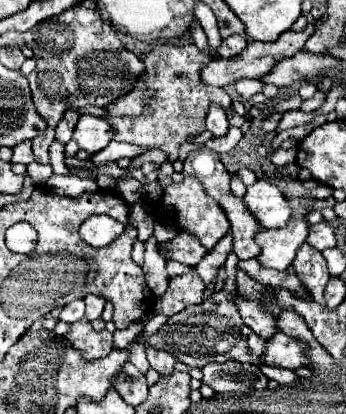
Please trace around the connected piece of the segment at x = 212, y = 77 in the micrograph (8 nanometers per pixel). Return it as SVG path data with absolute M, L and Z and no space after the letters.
M309 22L305 26L305 30L299 30L299 32L287 30L271 44L251 42L251 44L247 44L247 48L241 54L237 54L233 58L227 58L227 60L225 58L213 58L207 66L201 68L201 82L209 84L209 86L225 86L225 84L237 82L241 78L259 78L261 74L267 74L271 70L271 66L275 66L275 62L297 54L303 48L303 44L309 40L309 36L313 36L313 32L315 32L315 24Z

